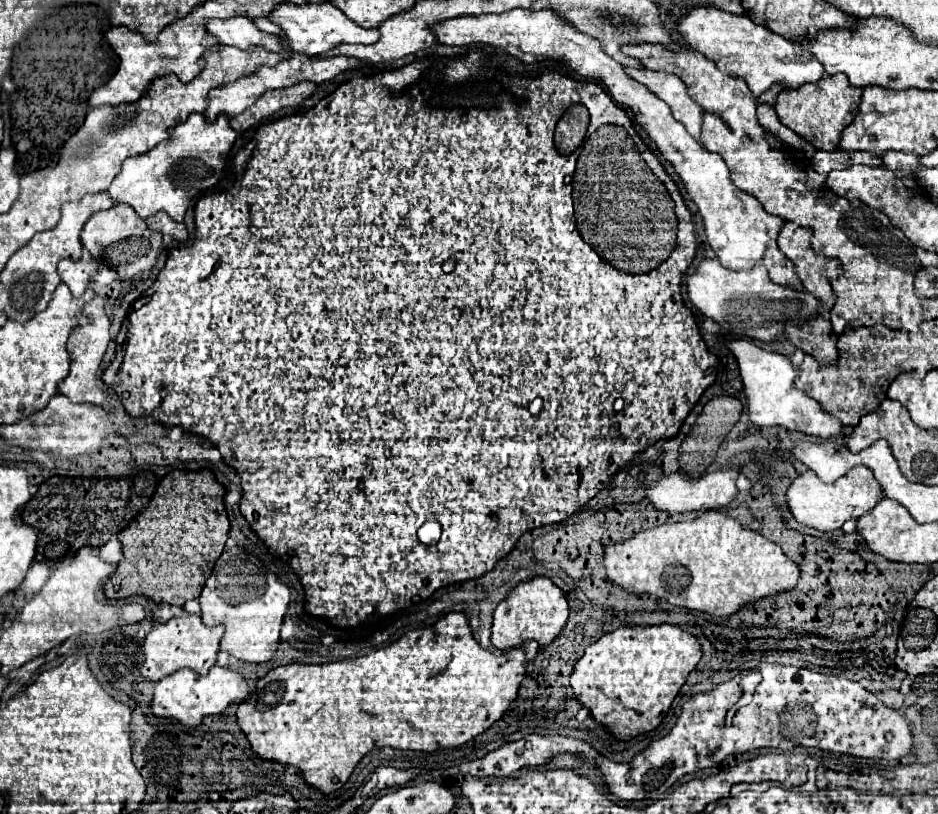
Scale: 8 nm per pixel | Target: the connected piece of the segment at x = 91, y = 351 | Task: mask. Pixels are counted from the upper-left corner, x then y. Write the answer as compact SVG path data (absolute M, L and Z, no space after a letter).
M94 297L92 301L86 303L84 311L80 313L80 323L70 333L70 339L68 339L68 345L66 345L66 349L70 353L70 359L72 359L72 367L70 367L68 377L58 385L58 391L74 403L100 405L104 401L104 391L102 391L98 375L96 375L98 369L100 369L100 363L102 363L102 355L104 355L104 351L108 347L108 341L110 341L110 335L108 335L110 319L104 311L104 303L106 301L102 297Z

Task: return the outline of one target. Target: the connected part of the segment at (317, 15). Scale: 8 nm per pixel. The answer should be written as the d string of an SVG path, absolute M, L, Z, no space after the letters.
M282 3L270 13L270 21L280 25L284 29L284 35L290 41L290 47L298 53L306 55L320 55L330 49L334 49L340 43L362 43L370 45L380 39L380 33L376 29L364 29L356 25L352 19L348 19L338 7L332 3L308 3L308 5L290 5Z

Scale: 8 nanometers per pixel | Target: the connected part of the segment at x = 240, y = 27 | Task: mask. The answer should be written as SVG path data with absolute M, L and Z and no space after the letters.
M232 17L232 19L212 19L206 25L208 33L218 37L222 45L232 45L238 49L252 49L252 47L262 47L268 51L278 53L284 49L284 41L278 39L276 35L262 33L250 19L246 17Z

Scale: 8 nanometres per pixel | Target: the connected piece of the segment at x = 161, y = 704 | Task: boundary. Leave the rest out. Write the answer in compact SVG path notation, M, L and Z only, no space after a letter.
M214 665L206 675L198 675L190 669L182 669L156 683L154 697L152 697L152 713L156 717L174 719L186 727L198 727L206 715L218 715L230 703L244 701L248 695L250 695L248 683L242 679L242 675L226 667Z

